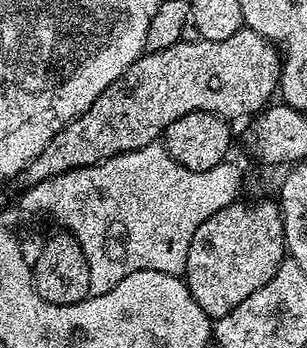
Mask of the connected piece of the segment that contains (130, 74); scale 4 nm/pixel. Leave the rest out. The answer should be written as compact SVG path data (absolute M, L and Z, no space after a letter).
M242 27L230 38L221 40L202 40L199 38L185 38L179 44L166 46L166 50L157 52L145 51L139 56L74 122L70 122L30 162L20 173L18 180L21 185L37 184L46 182L46 178L54 178L58 174L66 174L71 168L85 168L100 164L103 160L109 160L115 156L121 156L127 152L138 150L147 144L157 143L162 134L175 122L182 118L182 114L191 112L209 112L215 116L223 116L229 122L237 122L243 116L252 118L257 115L277 95L280 82L280 69L282 56L275 44L262 34L254 30Z

